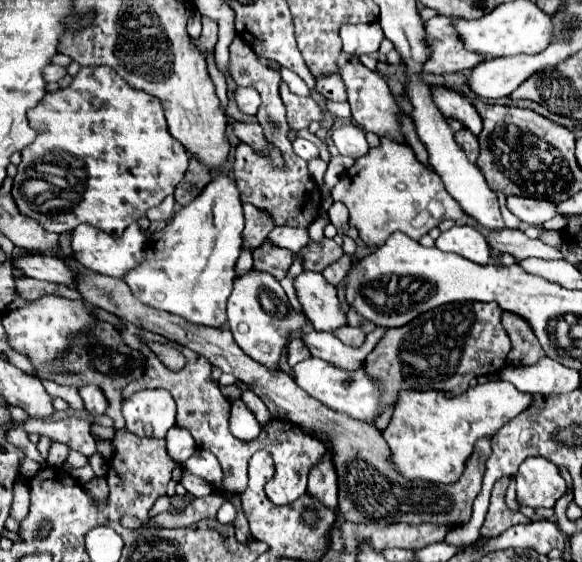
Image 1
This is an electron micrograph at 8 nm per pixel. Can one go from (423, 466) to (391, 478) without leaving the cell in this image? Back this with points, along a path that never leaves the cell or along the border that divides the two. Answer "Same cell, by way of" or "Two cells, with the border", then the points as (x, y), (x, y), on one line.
Two cells, with the border (384, 439), (391, 450), (391, 463), (408, 480), (427, 480), (431, 483), (451, 484), (457, 482), (462, 474)

